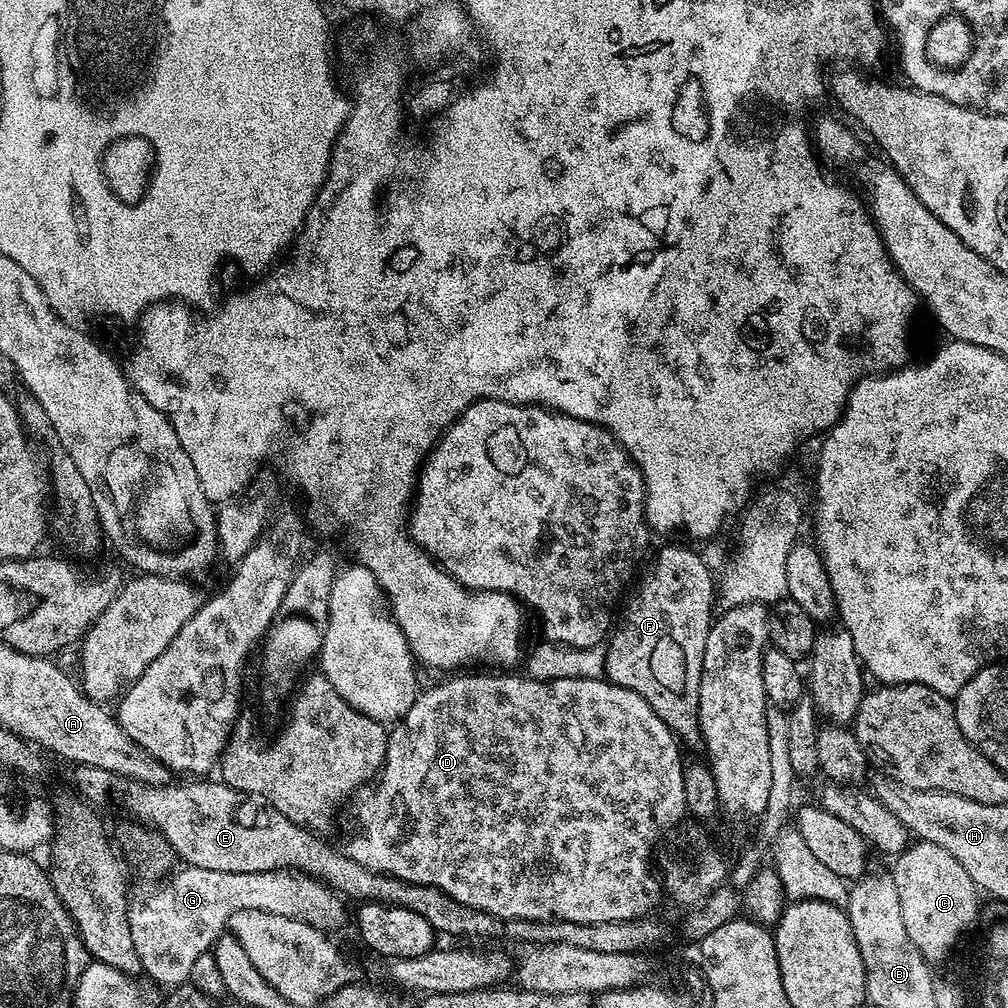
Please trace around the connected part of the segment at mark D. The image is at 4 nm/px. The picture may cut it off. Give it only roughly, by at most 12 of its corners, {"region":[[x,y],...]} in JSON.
{"region":[[601,678],[426,687],[346,854],[635,920],[684,760]]}

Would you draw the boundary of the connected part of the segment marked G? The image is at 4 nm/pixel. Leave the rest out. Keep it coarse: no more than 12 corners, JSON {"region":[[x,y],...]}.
{"region":[[191,866],[128,901],[140,968],[189,983],[238,910],[321,930],[344,920],[327,884],[290,870]]}

